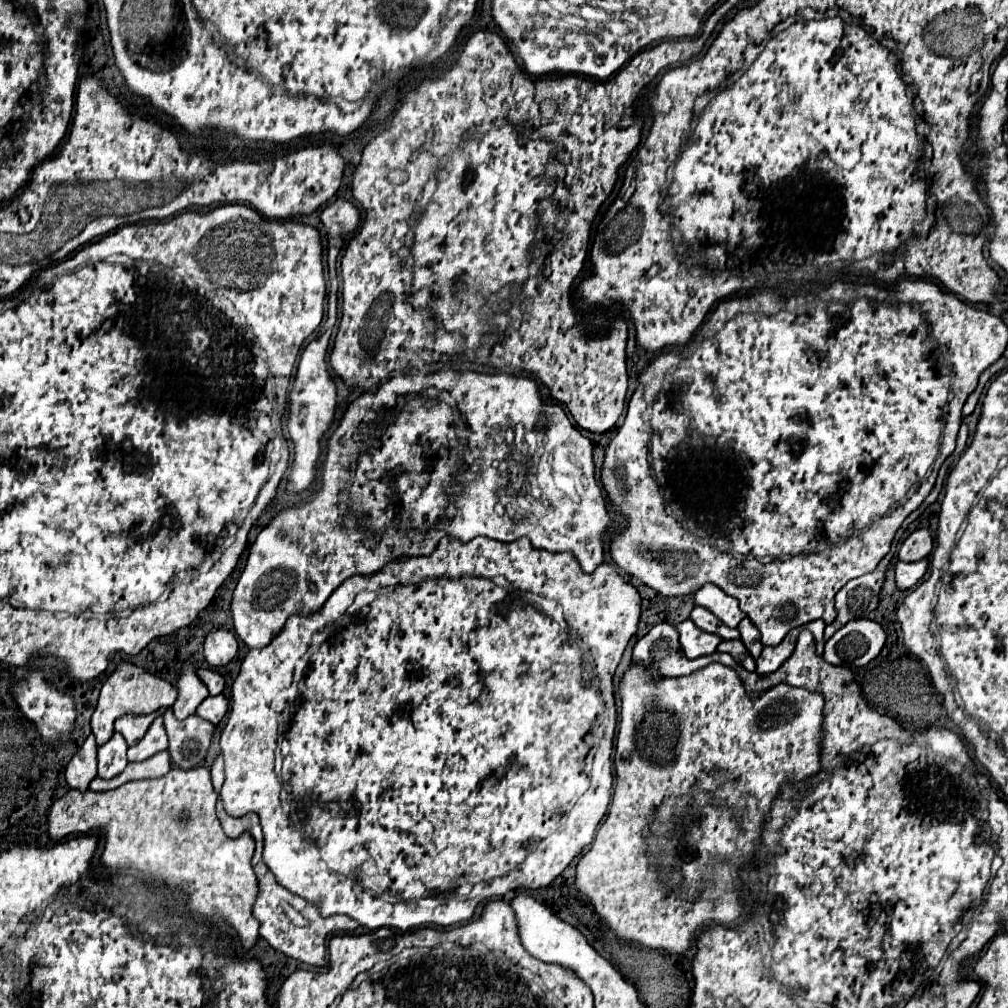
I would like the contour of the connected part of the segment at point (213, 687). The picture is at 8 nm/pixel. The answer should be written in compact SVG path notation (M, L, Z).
M197 669L197 677L207 685L211 695L219 695L225 687L225 679L215 669Z

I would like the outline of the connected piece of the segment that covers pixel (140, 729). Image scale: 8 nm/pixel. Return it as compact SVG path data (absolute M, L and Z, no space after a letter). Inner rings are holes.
M155 711L155 713L147 715L147 717L131 717L131 715L125 715L123 719L117 719L115 731L121 733L129 745L135 745L137 741L143 739L143 735L147 733L147 729L153 723L153 719L159 717L161 713L163 711Z

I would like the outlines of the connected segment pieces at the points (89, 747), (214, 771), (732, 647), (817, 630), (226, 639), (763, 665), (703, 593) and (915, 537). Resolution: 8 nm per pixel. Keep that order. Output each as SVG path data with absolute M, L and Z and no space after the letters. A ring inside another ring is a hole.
M91 735L75 753L75 757L69 761L65 769L65 777L71 789L87 791L95 775L97 775L97 745L95 745L95 737Z
M221 755L215 759L215 763L213 763L213 767L211 767L211 781L213 781L213 787L215 787L215 791L219 793L221 791L222 786L222 775L221 773L221 765L223 765L223 759L221 759Z
M721 641L717 651L719 653L729 653L747 671L755 671L755 661L751 661L751 655L747 655L747 649L743 647L743 643L739 643L739 641Z
M817 619L817 621L811 621L811 623L803 625L801 629L809 629L809 631L813 633L813 637L815 637L815 641L817 641L817 653L819 653L819 655L823 655L823 645L825 645L823 629L825 629L825 623L823 623L821 619Z
M213 629L205 639L205 661L211 667L225 667L237 655L237 639L227 629Z
M791 629L791 631L787 633L787 637L785 637L779 645L775 645L775 647L763 647L763 653L761 653L761 657L757 659L757 671L755 671L759 677L765 677L765 675L769 675L771 671L777 671L779 665L783 665L783 663L791 657L791 653L793 653L793 643L797 641L799 631L801 631L801 629Z
M705 583L695 593L695 605L701 605L709 609L717 619L721 619L727 627L737 627L737 623L745 617L739 609L739 601L735 597L729 597L713 583Z
M917 529L911 533L899 551L899 561L919 561L927 557L933 549L933 535L929 529Z

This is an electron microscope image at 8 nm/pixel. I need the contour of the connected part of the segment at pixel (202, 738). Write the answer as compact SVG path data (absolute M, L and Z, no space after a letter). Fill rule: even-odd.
M171 709L163 713L163 725L169 737L169 755L179 767L195 767L205 759L211 743L213 725L205 723L197 715L179 721Z

